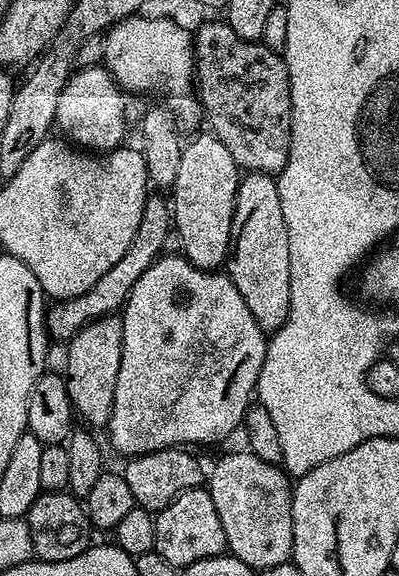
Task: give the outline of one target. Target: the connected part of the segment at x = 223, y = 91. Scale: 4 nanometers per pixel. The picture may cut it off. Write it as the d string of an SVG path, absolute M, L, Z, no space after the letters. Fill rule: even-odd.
M220 20L220 22L205 21L203 26L195 31L194 49L196 52L194 93L200 103L202 118L208 121L207 129L215 134L218 140L222 140L222 144L226 144L230 156L234 156L234 160L241 171L279 176L286 168L286 160L290 156L290 144L292 143L292 93L290 92L288 65L284 63L283 57L277 51L265 46L263 41L251 42L242 36L238 36L238 32L234 32L234 28L228 26L227 21L224 20Z

